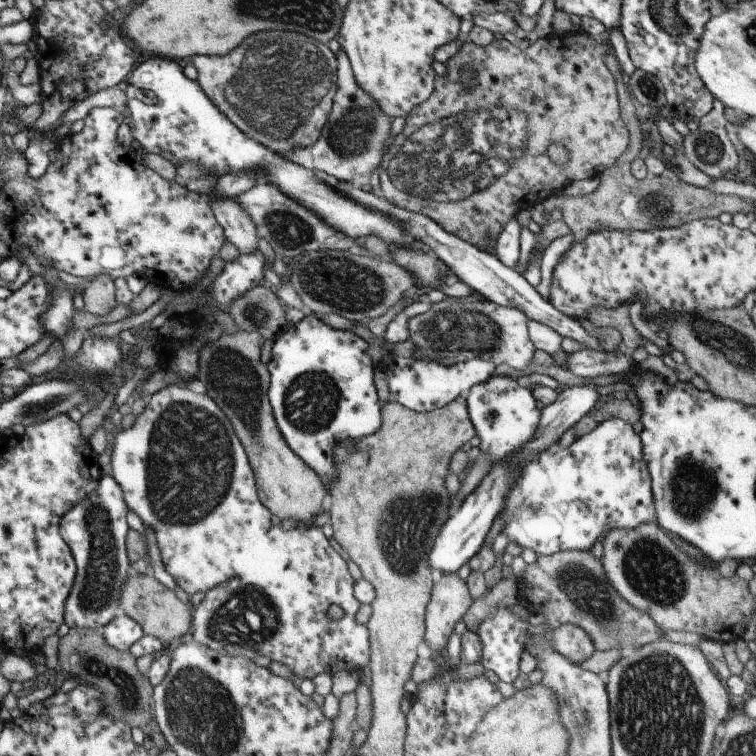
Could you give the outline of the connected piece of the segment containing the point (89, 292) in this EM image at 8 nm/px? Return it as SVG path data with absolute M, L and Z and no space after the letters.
M98 275L98 278L83 290L83 294L85 310L92 314L104 316L118 306L114 280L108 275Z

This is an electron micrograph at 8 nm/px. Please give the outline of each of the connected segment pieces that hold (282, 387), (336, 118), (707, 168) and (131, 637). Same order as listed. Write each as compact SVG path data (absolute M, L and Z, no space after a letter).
M316 312L306 315L297 323L289 324L274 340L272 346L272 357L267 363L271 374L270 388L268 389L269 401L275 416L281 436L288 443L288 446L300 457L312 470L319 474L322 482L327 488L327 492L332 489L332 484L338 480L339 472L336 472L336 462L334 460L334 448L336 442L344 440L358 440L368 435L373 435L381 427L382 402L378 399L376 384L374 383L374 369L372 356L370 355L370 346L364 339L356 335L352 330L336 329L322 321L322 318Z
M341 48L337 58L337 89L333 98L331 116L318 140L311 146L313 165L343 183L352 182L354 176L371 172L386 156L384 140L390 134L392 119L377 106L377 102L355 81L348 55Z
M718 100L714 108L700 119L699 128L690 131L682 141L685 157L712 179L722 177L738 166L738 154L728 137L725 106Z
M118 614L100 631L104 640L119 651L128 651L144 635L140 624L126 614Z

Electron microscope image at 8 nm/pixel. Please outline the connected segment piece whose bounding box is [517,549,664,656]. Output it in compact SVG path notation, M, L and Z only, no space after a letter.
M591 549L587 551L565 550L549 555L538 555L534 563L527 565L518 579L518 603L531 613L544 615L542 629L547 633L566 623L582 628L593 640L595 650L622 650L622 656L644 645L663 638L663 630L644 611L632 606L610 584L603 562Z

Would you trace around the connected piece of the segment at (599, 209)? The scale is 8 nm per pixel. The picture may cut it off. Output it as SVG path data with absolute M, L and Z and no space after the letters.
M613 54L604 55L604 62L615 76L617 95L620 104L620 117L630 133L626 152L601 175L599 187L586 197L560 197L553 200L563 212L563 221L572 226L572 234L576 240L584 240L597 230L635 230L649 231L650 229L667 229L679 227L693 220L718 217L722 212L734 215L737 212L754 217L755 205L747 203L740 197L719 195L713 190L697 187L674 176L658 176L648 173L643 179L637 179L631 172L632 162L638 158L643 147L642 123L636 115L636 102L626 75L622 72L618 59Z

